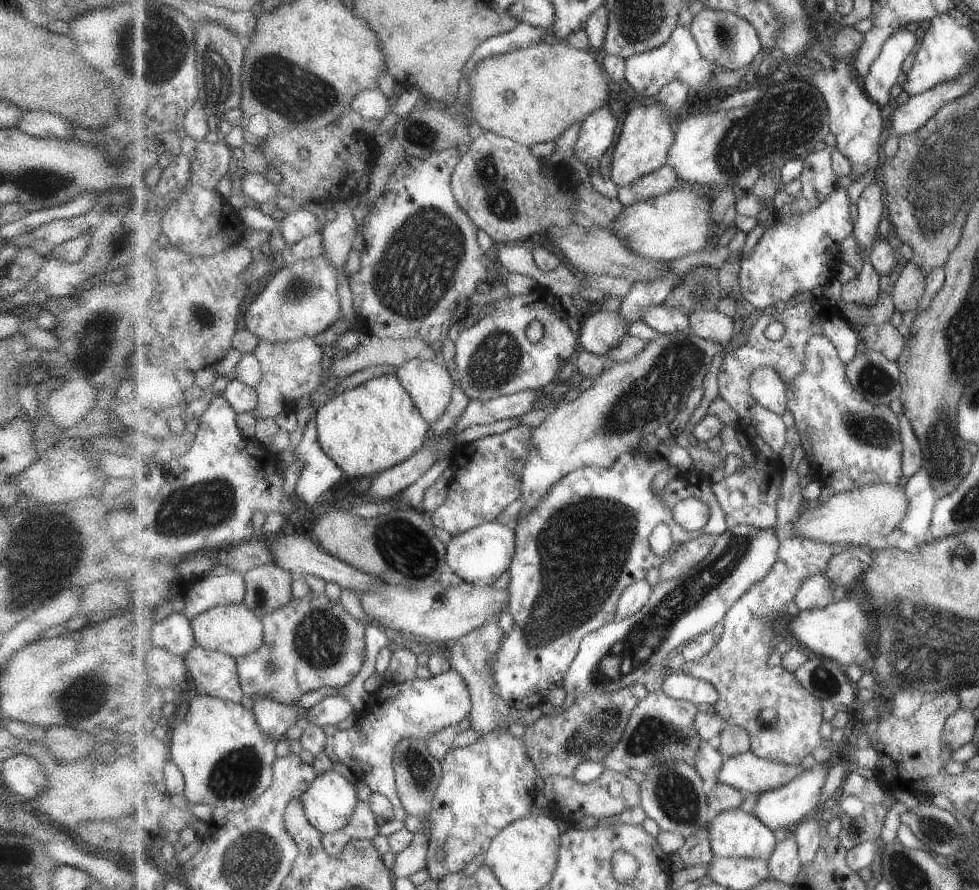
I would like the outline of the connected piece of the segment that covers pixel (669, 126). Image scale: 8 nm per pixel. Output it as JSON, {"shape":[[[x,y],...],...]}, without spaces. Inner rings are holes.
{"shape":[[[653,99],[629,111],[613,150],[610,170],[613,182],[619,188],[627,186],[667,164],[670,148],[675,142],[676,129],[672,116]]]}

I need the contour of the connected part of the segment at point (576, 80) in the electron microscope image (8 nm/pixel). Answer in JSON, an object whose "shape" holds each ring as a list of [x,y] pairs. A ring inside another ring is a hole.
{"shape":[[[541,41],[514,51],[498,54],[479,62],[468,74],[470,101],[468,112],[471,120],[485,131],[510,138],[520,145],[535,146],[556,140],[574,122],[583,122],[594,110],[607,105],[613,98],[609,90],[611,79],[595,60],[595,50],[572,47],[564,41],[549,44]]]}

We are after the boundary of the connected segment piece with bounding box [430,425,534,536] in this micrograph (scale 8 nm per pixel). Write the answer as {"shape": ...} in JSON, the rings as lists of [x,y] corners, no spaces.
{"shape":[[[517,425],[504,433],[488,435],[457,447],[448,468],[451,471],[450,480],[446,482],[448,495],[432,514],[433,525],[457,536],[483,523],[496,521],[509,504],[521,499],[522,474],[530,456],[533,431],[529,425]]]}

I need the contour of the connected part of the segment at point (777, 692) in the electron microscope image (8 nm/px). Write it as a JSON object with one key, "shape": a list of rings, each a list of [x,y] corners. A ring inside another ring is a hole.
{"shape":[[[799,535],[783,538],[780,557],[774,569],[749,593],[739,598],[722,620],[724,631],[715,648],[703,658],[685,662],[679,671],[716,686],[720,699],[715,709],[730,725],[739,725],[749,731],[751,751],[756,755],[780,763],[801,765],[810,762],[811,754],[817,748],[827,747],[834,759],[847,761],[853,756],[858,768],[872,773],[881,764],[877,750],[872,747],[849,747],[846,743],[826,739],[821,731],[825,722],[821,699],[807,690],[795,673],[782,664],[772,668],[767,664],[778,641],[775,630],[785,618],[787,604],[794,600],[803,581],[826,572],[829,561],[839,550],[831,543]]]}

